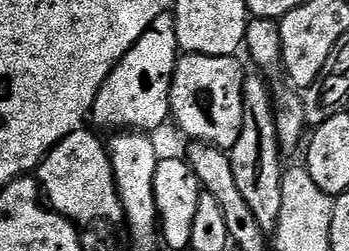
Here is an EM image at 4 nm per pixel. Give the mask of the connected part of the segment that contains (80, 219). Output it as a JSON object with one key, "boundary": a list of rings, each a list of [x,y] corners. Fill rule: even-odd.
{"boundary":[[[82,128],[67,135],[52,149],[35,174],[44,199],[60,216],[81,226],[99,220],[117,224],[124,219],[124,214],[113,178],[110,153],[106,143],[102,143],[94,131],[88,130]]]}

